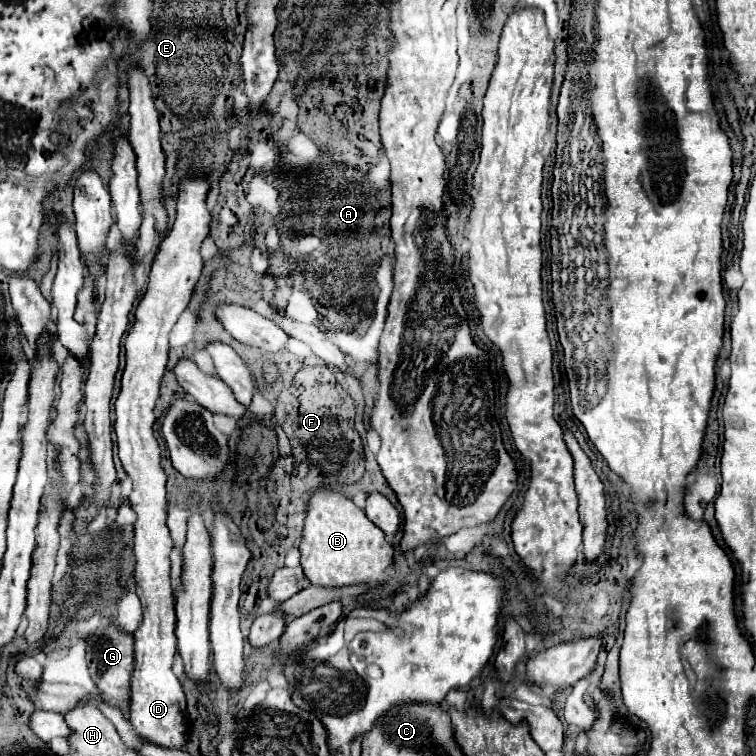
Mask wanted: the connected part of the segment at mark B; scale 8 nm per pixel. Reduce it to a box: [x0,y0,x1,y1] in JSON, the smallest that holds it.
[298,487,400,587]

